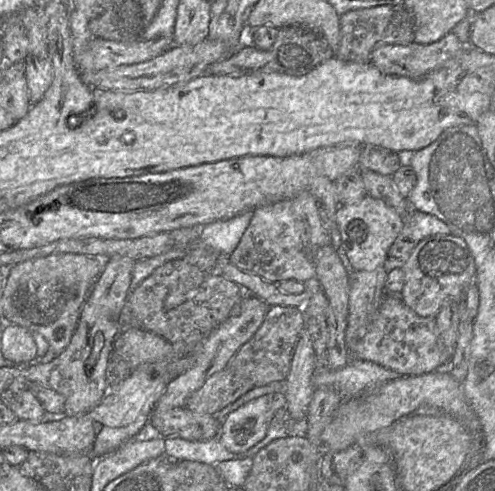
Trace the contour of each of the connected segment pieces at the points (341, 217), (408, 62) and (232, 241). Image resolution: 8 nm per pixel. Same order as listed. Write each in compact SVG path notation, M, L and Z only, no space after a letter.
M370 195L353 204L341 204L336 213L336 222L341 234L342 248L352 270L357 271L372 271L384 266L390 247L404 227L403 216L382 200Z
M450 32L431 44L382 45L373 51L371 63L384 74L419 79L456 56L463 47Z
M246 210L228 219L215 220L203 226L200 240L215 251L229 256L236 249L253 216Z

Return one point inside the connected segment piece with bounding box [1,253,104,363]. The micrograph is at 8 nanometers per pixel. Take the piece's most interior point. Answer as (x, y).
(45, 295)

